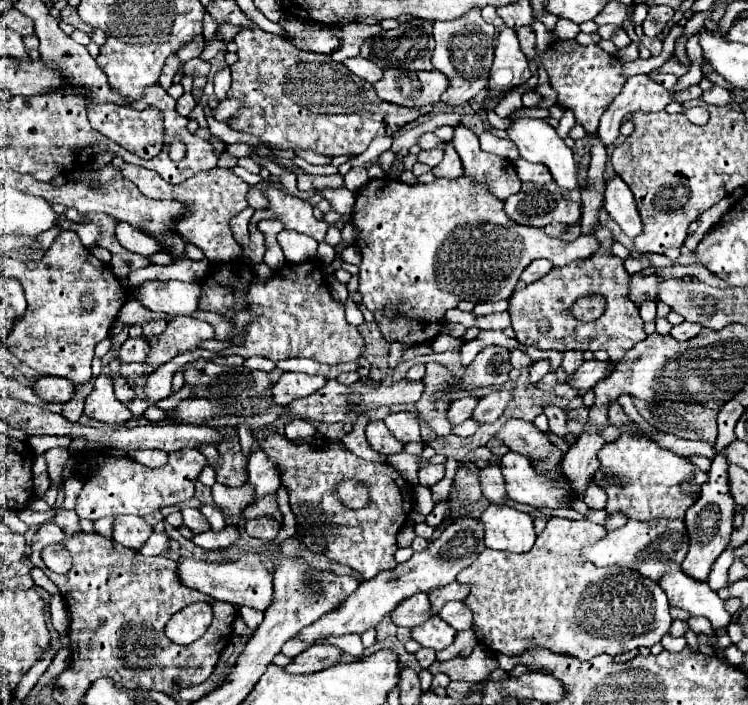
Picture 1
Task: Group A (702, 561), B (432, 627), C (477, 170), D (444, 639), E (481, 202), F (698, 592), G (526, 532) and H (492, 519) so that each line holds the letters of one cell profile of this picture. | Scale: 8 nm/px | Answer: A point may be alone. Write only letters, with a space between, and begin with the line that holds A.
A
B D
C
E
F
G H

